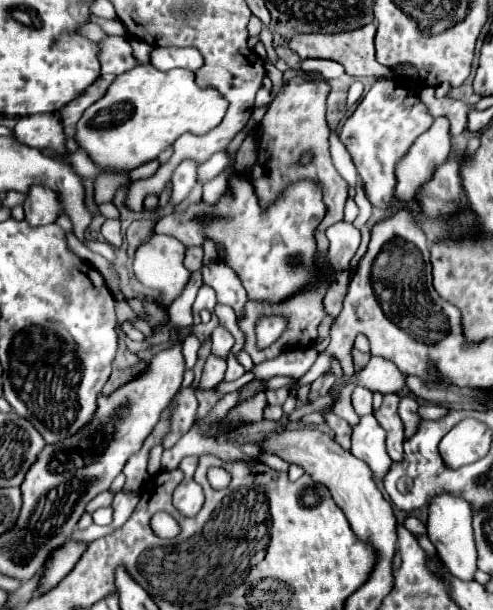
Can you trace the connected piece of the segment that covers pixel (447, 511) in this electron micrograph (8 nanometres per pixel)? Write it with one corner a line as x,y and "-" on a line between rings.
439,493
433,495
429,499
429,507
427,507
427,535
431,539
431,543
437,549
439,559
443,561
443,565
459,579
463,581
471,581
473,573
477,571
477,551
475,551
475,539
473,539
473,531
471,531
471,505
459,497
459,495
451,495
451,493

